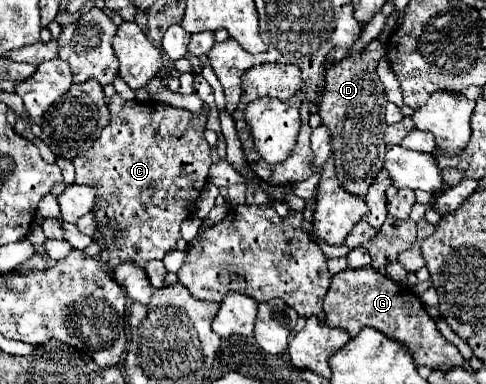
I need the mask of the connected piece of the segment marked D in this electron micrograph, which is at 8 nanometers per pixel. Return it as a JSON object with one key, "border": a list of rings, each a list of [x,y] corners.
{"border":[[[374,40],[366,52],[358,52],[354,56],[346,56],[338,64],[332,64],[326,74],[324,74],[324,86],[322,86],[322,96],[318,100],[318,116],[322,118],[322,126],[328,128],[330,132],[330,146],[334,154],[334,166],[336,166],[336,178],[340,180],[342,188],[354,196],[366,196],[370,184],[374,182],[376,174],[384,168],[384,154],[386,154],[386,144],[384,144],[384,132],[386,132],[386,94],[384,86],[376,74],[376,66],[384,56],[384,45]]]}

